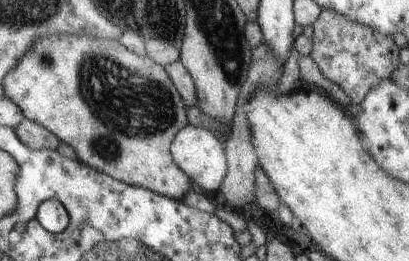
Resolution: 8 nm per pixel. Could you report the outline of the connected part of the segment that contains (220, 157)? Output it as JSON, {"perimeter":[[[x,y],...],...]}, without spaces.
{"perimeter":[[[188,124],[177,133],[172,143],[172,156],[177,165],[205,191],[217,193],[228,175],[227,150],[221,139],[207,128]]]}

